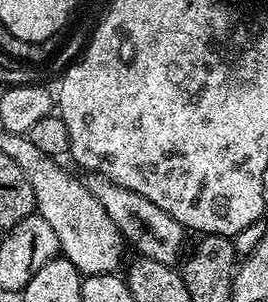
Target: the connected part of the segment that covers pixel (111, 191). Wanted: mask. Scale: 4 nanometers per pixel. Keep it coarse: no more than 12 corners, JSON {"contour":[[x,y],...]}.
{"contour":[[89,172],[106,207],[139,256],[175,266],[186,230],[162,207]]}

